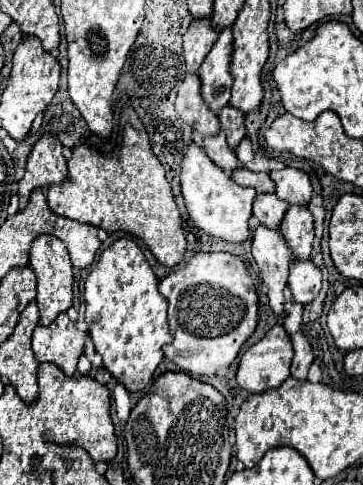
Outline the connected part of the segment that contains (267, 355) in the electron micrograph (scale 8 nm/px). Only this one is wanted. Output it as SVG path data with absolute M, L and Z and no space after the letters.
M276 324L274 328L270 328L266 332L266 336L262 340L258 340L256 344L252 344L244 356L240 358L240 366L236 372L236 382L240 388L256 394L256 392L266 392L266 390L274 390L278 388L288 376L290 376L290 362L292 362L292 342L290 336L284 332L284 328L280 324Z

